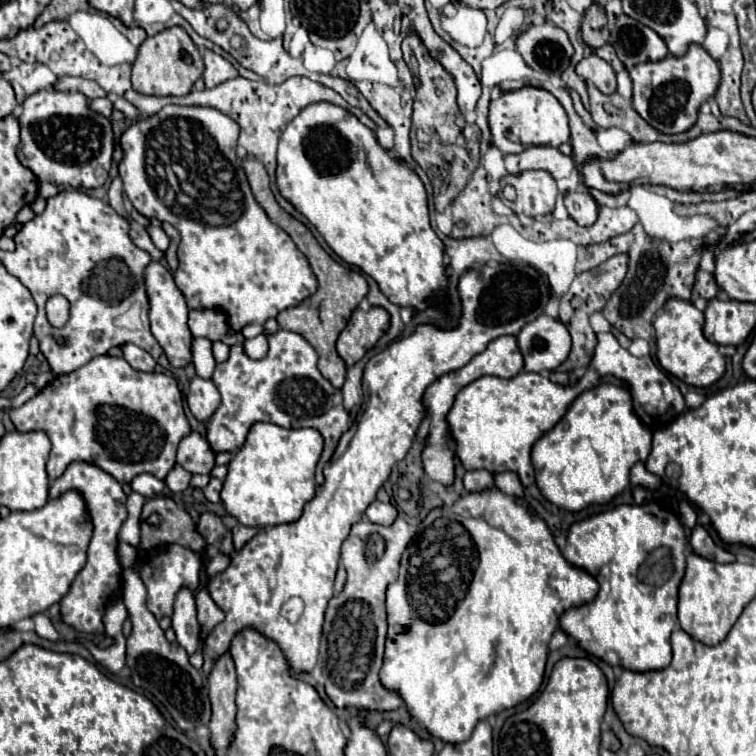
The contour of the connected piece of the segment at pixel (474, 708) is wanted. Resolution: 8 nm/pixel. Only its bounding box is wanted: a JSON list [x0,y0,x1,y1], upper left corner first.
[379,487,599,743]

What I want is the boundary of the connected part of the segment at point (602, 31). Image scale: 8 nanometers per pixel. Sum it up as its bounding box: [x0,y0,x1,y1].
[581,3,609,49]

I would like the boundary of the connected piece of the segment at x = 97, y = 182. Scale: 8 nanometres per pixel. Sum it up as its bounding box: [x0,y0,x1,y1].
[19,91,113,189]

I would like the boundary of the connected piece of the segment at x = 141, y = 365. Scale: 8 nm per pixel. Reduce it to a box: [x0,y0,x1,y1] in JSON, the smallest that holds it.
[123,343,157,373]

